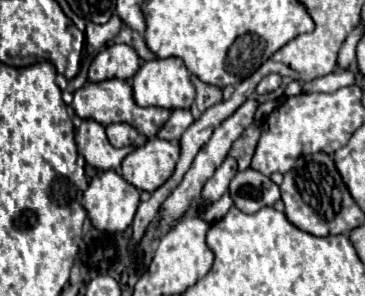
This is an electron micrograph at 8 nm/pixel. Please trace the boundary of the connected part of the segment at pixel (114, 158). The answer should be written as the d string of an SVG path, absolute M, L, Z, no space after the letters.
M83 120L75 132L78 153L85 162L100 170L120 170L122 160L134 146L128 148L114 148L104 132L104 126L94 120Z

